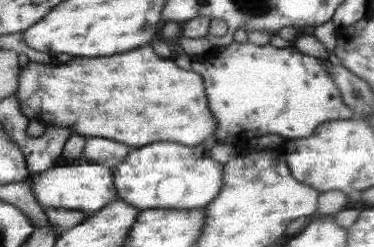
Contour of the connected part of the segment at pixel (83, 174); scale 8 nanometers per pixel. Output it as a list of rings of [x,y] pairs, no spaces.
[[[101,164],[57,165],[43,173],[31,174],[31,191],[43,208],[64,208],[92,215],[117,196],[117,188],[113,186],[113,174]]]

